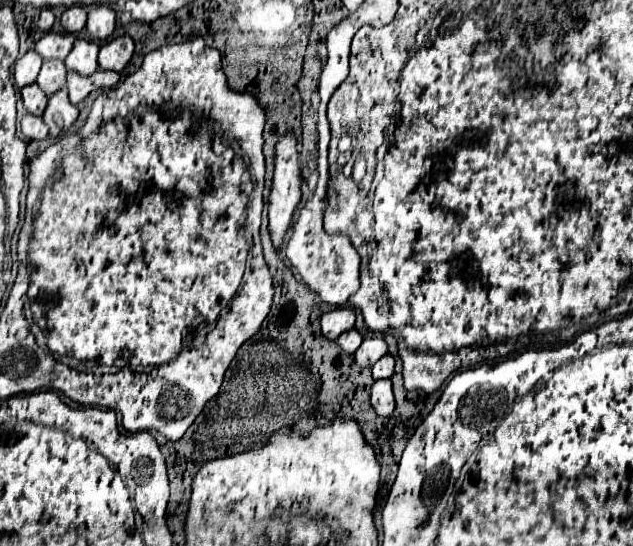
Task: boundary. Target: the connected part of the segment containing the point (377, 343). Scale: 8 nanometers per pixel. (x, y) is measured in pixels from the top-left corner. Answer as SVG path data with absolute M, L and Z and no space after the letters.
M368 337L362 341L360 349L354 353L354 361L360 367L372 367L386 353L388 353L388 345L384 337Z

